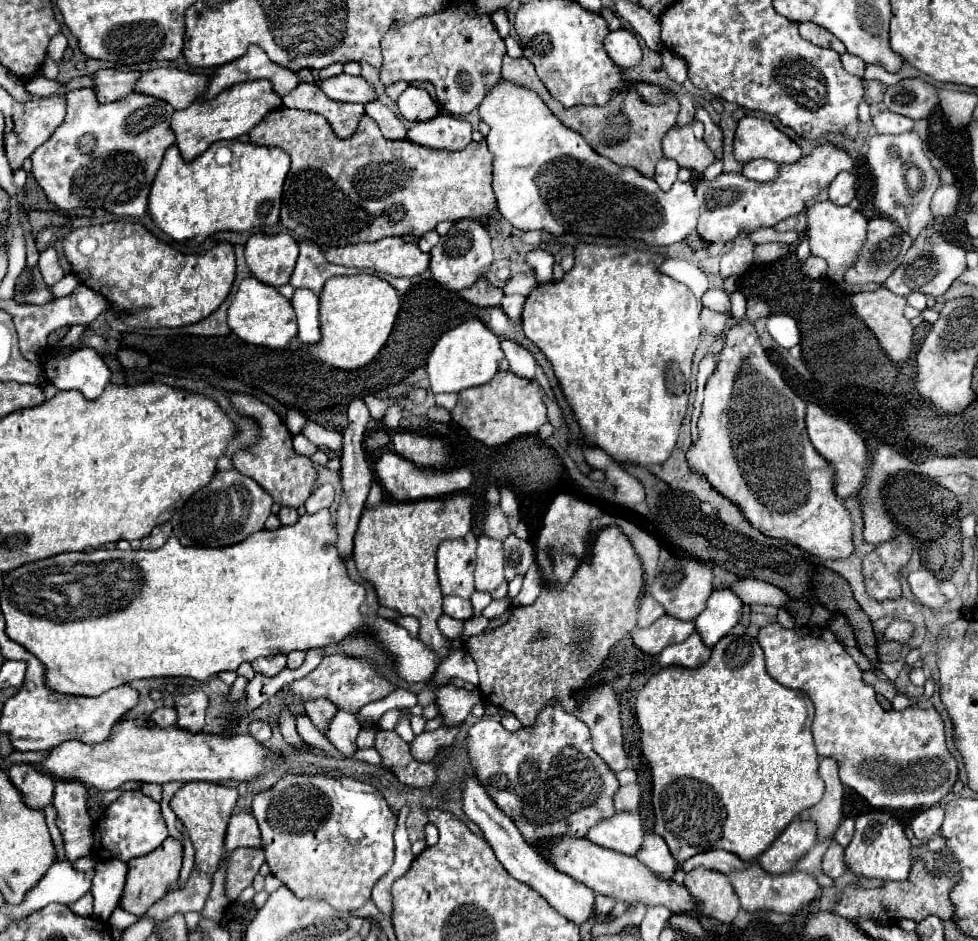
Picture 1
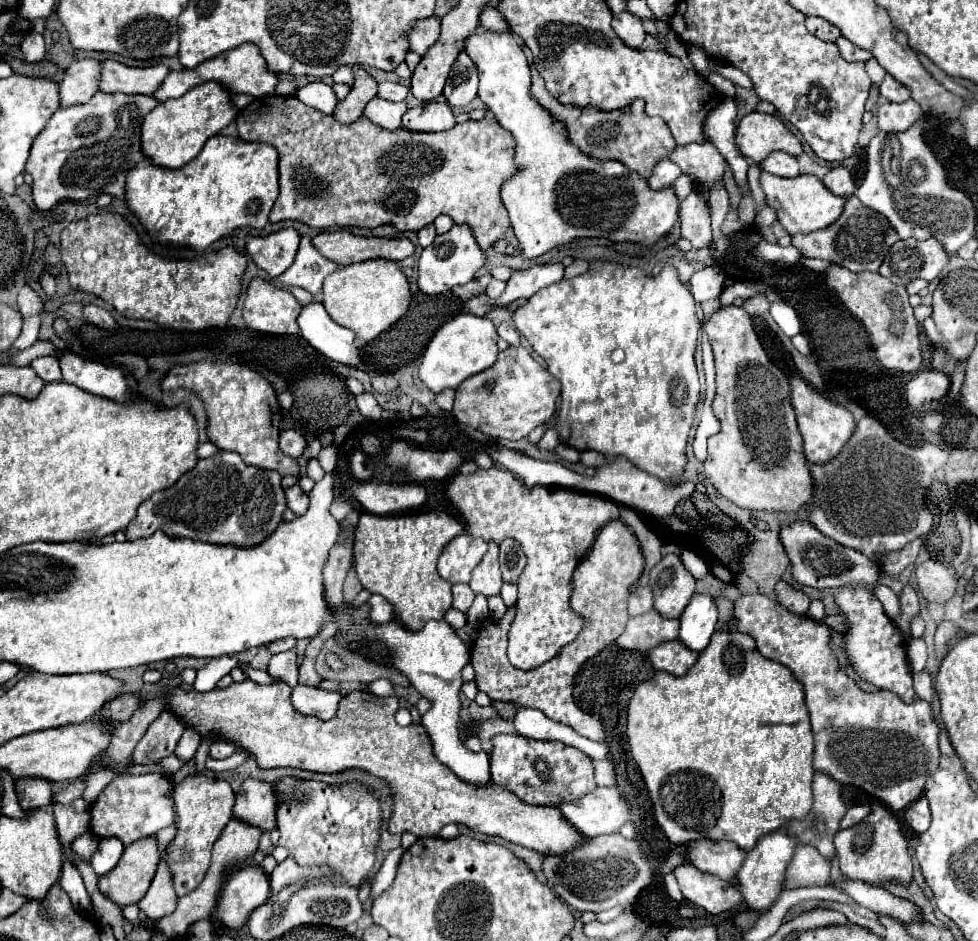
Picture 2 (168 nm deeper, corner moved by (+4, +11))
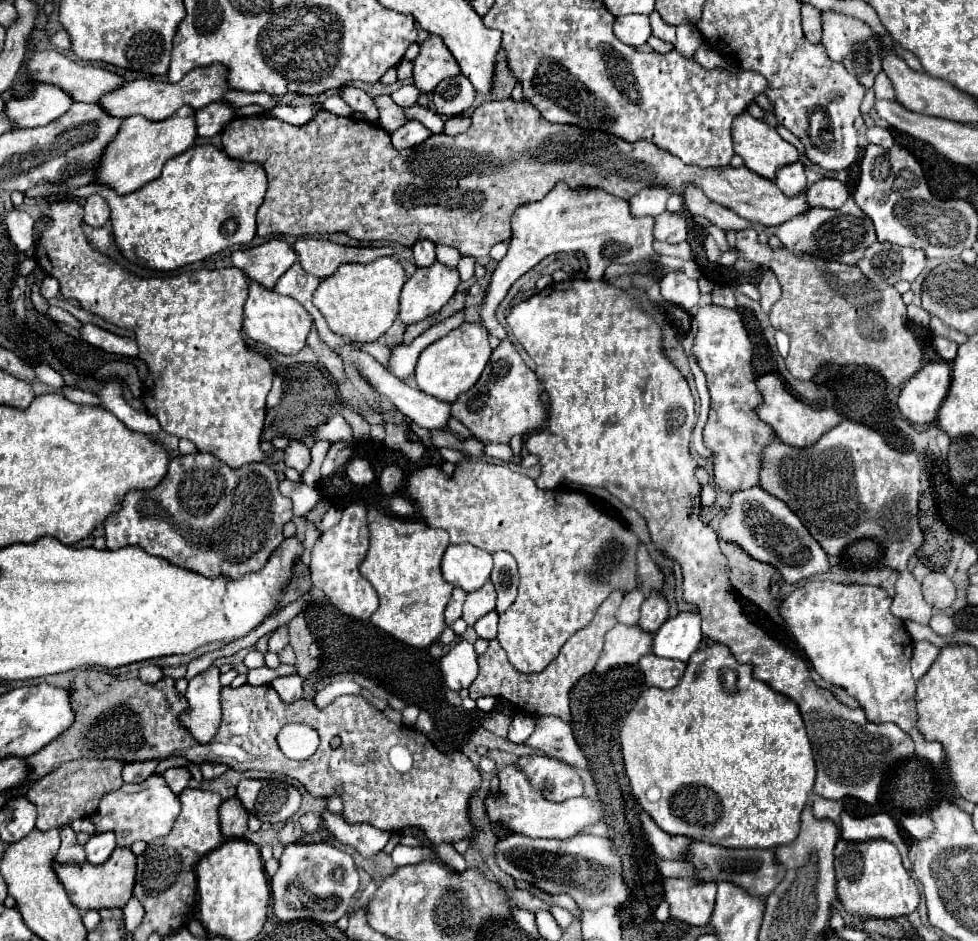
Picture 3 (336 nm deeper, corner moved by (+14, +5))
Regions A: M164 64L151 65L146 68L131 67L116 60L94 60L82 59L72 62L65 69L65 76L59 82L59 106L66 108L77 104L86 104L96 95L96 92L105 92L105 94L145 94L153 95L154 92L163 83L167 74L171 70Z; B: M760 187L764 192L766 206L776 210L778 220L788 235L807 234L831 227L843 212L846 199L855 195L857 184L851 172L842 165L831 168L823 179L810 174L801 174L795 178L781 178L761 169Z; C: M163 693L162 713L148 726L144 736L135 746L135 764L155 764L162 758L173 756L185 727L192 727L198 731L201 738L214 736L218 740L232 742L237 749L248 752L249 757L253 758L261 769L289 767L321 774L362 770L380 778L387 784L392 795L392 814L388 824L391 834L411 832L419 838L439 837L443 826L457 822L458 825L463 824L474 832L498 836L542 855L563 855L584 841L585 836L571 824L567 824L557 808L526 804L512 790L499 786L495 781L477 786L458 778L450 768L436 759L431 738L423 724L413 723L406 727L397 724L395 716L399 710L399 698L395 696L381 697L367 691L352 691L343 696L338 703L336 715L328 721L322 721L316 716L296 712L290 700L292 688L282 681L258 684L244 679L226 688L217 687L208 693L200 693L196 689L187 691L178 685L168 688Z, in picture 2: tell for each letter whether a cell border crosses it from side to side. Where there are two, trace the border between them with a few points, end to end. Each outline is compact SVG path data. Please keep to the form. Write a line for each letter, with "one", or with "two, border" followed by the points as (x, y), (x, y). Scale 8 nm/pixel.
A: two, border (100, 61), (98, 75), (99, 90)
B: two, border (822, 179), (821, 181), (832, 192), (845, 199)
C: two, border (163, 710), (171, 711), (185, 726)

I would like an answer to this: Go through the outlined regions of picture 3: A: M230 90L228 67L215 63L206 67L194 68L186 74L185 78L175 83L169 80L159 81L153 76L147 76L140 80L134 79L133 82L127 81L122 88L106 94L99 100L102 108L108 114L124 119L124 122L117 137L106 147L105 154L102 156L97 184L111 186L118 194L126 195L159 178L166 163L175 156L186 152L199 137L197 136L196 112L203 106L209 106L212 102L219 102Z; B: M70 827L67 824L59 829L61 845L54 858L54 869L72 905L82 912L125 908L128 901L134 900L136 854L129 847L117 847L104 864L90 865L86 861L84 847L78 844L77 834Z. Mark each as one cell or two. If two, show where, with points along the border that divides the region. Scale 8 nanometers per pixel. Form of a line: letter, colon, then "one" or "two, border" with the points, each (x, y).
A: two, border (196, 111), (185, 104), (164, 119), (149, 119), (140, 114), (130, 115), (124, 119)
B: two, border (86, 861), (80, 864), (55, 863)

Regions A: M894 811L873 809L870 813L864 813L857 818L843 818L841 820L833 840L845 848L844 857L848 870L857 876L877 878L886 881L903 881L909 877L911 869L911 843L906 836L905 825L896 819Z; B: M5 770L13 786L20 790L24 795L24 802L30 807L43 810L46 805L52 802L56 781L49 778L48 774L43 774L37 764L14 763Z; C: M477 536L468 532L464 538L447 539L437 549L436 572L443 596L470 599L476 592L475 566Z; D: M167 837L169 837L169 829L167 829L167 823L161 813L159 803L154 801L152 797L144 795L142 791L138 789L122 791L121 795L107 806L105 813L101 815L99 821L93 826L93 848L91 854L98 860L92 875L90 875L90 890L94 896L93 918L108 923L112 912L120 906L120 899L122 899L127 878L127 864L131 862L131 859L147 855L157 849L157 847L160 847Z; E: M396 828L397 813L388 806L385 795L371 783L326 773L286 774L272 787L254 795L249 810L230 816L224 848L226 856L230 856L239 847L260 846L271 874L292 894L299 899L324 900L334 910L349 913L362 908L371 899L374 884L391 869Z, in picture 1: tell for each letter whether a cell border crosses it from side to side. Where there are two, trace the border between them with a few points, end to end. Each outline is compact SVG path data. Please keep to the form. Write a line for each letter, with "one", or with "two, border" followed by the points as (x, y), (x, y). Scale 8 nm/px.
A: two, border (855, 818), (853, 834), (845, 848)
B: one
C: one
D: two, border (98, 861), (117, 858), (127, 863)
E: two, border (249, 810), (257, 823), (260, 835), (259, 845)

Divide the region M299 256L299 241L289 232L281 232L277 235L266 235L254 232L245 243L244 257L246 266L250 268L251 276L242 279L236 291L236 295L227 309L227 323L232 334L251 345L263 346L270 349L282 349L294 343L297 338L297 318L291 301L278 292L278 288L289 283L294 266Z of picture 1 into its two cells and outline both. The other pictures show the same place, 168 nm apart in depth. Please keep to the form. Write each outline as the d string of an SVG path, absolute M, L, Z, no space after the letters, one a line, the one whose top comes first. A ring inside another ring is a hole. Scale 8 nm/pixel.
M254 232L245 243L244 257L246 266L250 268L251 276L274 288L289 283L298 256L299 241L289 232L281 232L277 235Z
M253 276L242 279L227 309L227 323L232 334L251 345L282 349L297 338L297 318L291 301L274 288Z

